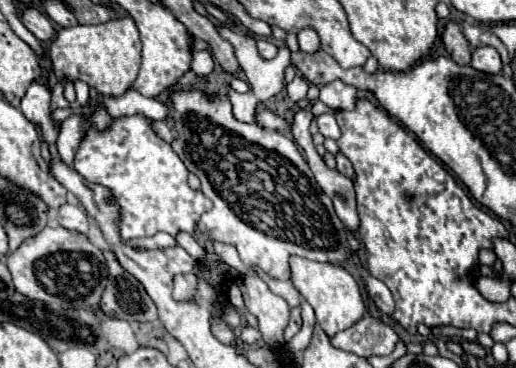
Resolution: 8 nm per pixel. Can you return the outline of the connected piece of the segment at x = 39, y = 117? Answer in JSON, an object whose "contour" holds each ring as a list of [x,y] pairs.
{"contour":[[[34,82],[28,87],[26,97],[20,105],[26,119],[30,119],[40,129],[40,141],[54,145],[60,133],[60,127],[52,125],[52,107],[50,107],[50,89],[46,85]]]}

